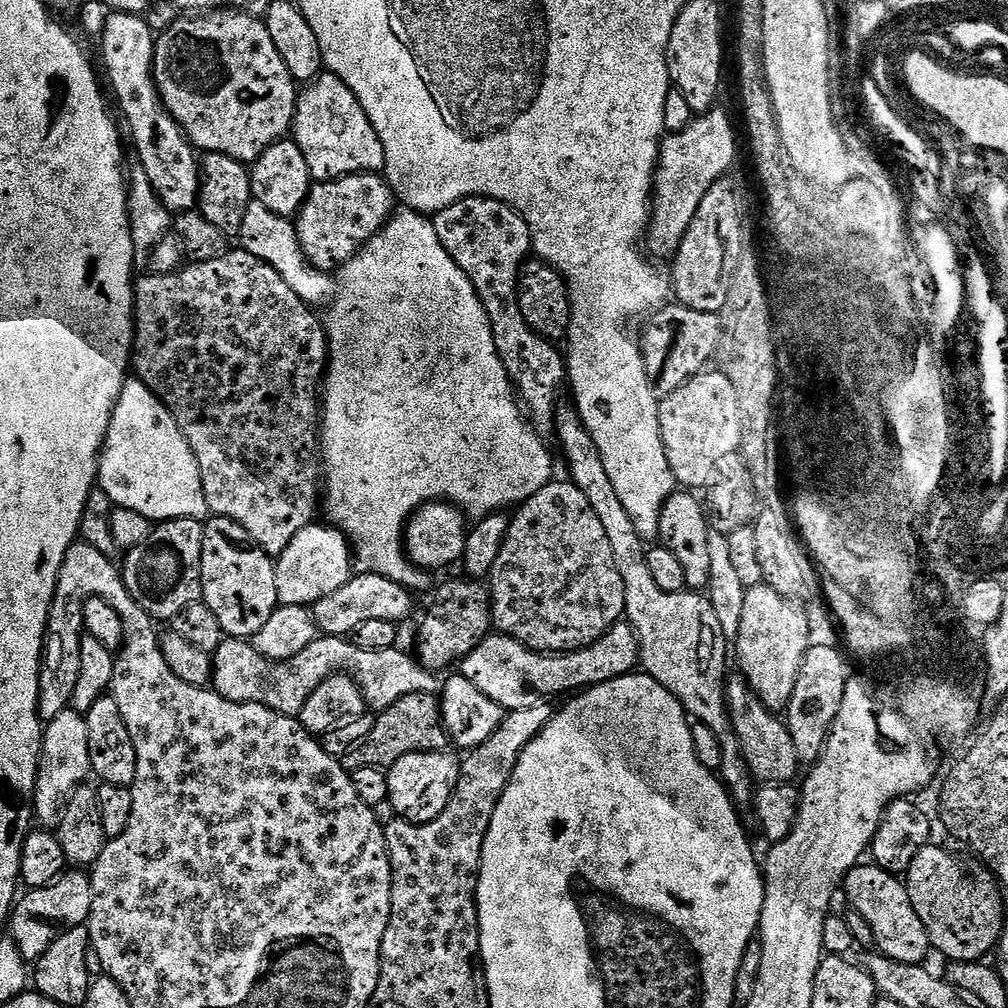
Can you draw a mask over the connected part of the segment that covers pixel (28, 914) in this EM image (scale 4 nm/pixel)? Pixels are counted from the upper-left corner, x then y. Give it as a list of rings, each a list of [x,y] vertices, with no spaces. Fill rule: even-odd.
[[[68,870],[63,876],[60,876],[53,884],[48,884],[44,888],[34,888],[25,891],[19,897],[18,903],[13,907],[10,913],[10,932],[22,954],[25,962],[35,962],[40,959],[40,955],[45,952],[56,940],[57,929],[52,929],[52,924],[64,924],[60,926],[80,926],[87,921],[90,910],[92,909],[92,899],[95,898],[92,889],[92,877],[84,870]]]

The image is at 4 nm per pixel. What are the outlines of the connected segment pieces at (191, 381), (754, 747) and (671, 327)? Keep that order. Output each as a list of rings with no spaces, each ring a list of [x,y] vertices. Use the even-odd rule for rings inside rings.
[[[230,250],[226,254],[222,254],[222,258],[214,258],[210,262],[202,262],[201,264],[192,262],[187,266],[181,267],[175,272],[158,272],[155,274],[147,274],[135,281],[134,284],[134,339],[132,341],[132,354],[130,357],[131,367],[134,369],[135,379],[140,380],[146,386],[150,386],[150,390],[156,395],[163,404],[168,407],[170,414],[178,422],[178,426],[182,430],[182,434],[186,438],[186,442],[190,446],[190,450],[194,450],[194,454],[198,458],[198,466],[200,467],[200,477],[202,478],[202,486],[204,487],[204,497],[208,502],[208,510],[212,516],[225,516],[234,522],[238,522],[240,526],[245,528],[250,534],[250,538],[254,538],[254,542],[258,546],[262,546],[262,550],[266,550],[269,556],[278,558],[286,550],[286,546],[290,546],[290,542],[301,532],[303,528],[307,528],[313,523],[318,516],[318,505],[322,500],[322,488],[318,481],[322,476],[322,456],[319,451],[316,452],[296,452],[303,444],[317,443],[318,440],[318,425],[322,420],[322,408],[318,403],[318,392],[316,396],[316,387],[321,387],[322,381],[326,376],[328,367],[328,338],[326,335],[325,325],[315,316],[313,309],[305,300],[298,298],[298,294],[294,290],[290,290],[290,286],[286,282],[286,278],[282,278],[282,274],[278,274],[278,270],[274,270],[274,266],[270,266],[266,262],[262,262],[262,258],[254,258],[254,254],[243,250]]]
[[[729,679],[726,687],[732,727],[736,730],[736,736],[740,740],[740,750],[748,761],[752,774],[759,781],[762,779],[765,785],[791,785],[795,781],[795,776],[801,775],[802,753],[794,746],[794,738],[787,723],[777,713],[770,711],[753,694],[752,689],[743,679]]]
[[[665,306],[647,317],[648,325],[644,328],[642,339],[644,365],[648,367],[655,387],[664,394],[678,390],[687,380],[705,371],[717,359],[725,335],[724,325],[717,313],[699,312],[683,306],[672,307]]]

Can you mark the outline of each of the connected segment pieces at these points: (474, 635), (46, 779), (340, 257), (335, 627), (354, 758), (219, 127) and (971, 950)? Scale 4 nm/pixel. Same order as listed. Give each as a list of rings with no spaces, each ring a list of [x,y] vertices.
[[[471,578],[452,580],[448,584],[448,596],[432,612],[432,617],[420,628],[420,653],[418,659],[429,672],[440,674],[443,668],[459,665],[464,657],[469,656],[484,637],[493,631],[492,606],[485,595],[486,588],[483,583]]]
[[[71,706],[62,710],[58,718],[47,721],[42,728],[40,742],[40,764],[36,768],[36,790],[31,803],[36,808],[36,816],[41,825],[52,826],[59,821],[64,810],[64,803],[72,797],[72,791],[89,779],[92,763],[90,762],[90,730],[84,721],[85,713],[76,712]]]
[[[357,174],[355,176],[341,176],[339,180],[326,180],[313,183],[308,189],[308,197],[295,217],[294,223],[298,242],[304,251],[304,257],[310,264],[320,271],[329,274],[343,268],[351,256],[363,248],[366,241],[376,235],[393,215],[392,200],[394,193],[388,185],[387,179],[380,174]]]
[[[365,572],[353,575],[346,586],[342,586],[342,590],[311,605],[310,611],[316,619],[317,629],[329,636],[347,637],[366,622],[390,622],[399,625],[400,620],[406,619],[412,612],[412,596],[413,593],[403,584]]]
[[[431,692],[406,694],[376,716],[376,729],[359,748],[348,753],[346,760],[353,769],[375,766],[389,769],[411,752],[443,752],[449,747],[448,732],[440,713],[440,701]]]
[[[217,10],[197,15],[195,18],[184,18],[188,20],[180,20],[170,26],[170,38],[178,36],[178,42],[182,42],[180,46],[184,46],[184,54],[190,52],[190,56],[192,56],[190,64],[184,64],[184,70],[178,70],[178,82],[182,86],[180,86],[180,90],[176,90],[176,109],[171,112],[172,115],[179,120],[180,125],[184,128],[184,132],[190,137],[197,149],[207,150],[208,152],[221,152],[227,156],[233,156],[236,160],[245,162],[255,162],[270,145],[289,135],[296,119],[296,105],[298,103],[297,81],[293,80],[290,70],[268,29],[267,23],[261,17],[259,20],[256,16],[259,15],[249,14],[244,10]]]
[[[929,846],[912,859],[912,865],[906,870],[910,902],[916,905],[916,913],[926,926],[931,947],[935,951],[937,948],[944,956],[953,956],[951,959],[956,962],[983,961],[984,955],[991,948],[993,951],[1002,939],[1000,923],[1004,920],[1004,904],[1000,901],[997,877],[987,867],[976,864],[968,865],[964,860],[956,861],[954,853]]]

